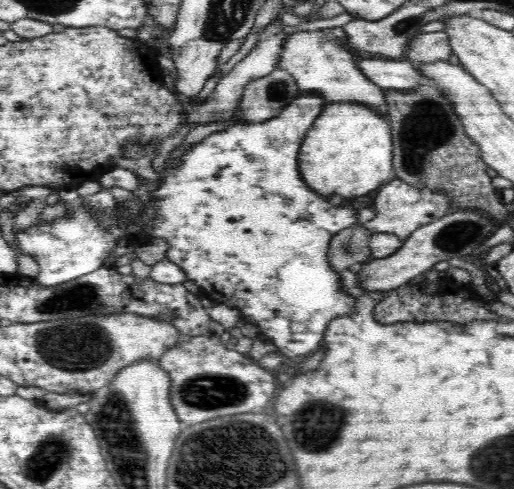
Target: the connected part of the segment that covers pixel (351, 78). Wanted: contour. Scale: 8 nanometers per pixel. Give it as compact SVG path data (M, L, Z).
M329 30L296 32L284 41L278 71L286 70L296 80L302 92L315 93L326 102L360 102L386 116L388 106L385 90L372 83L357 66L352 54Z

